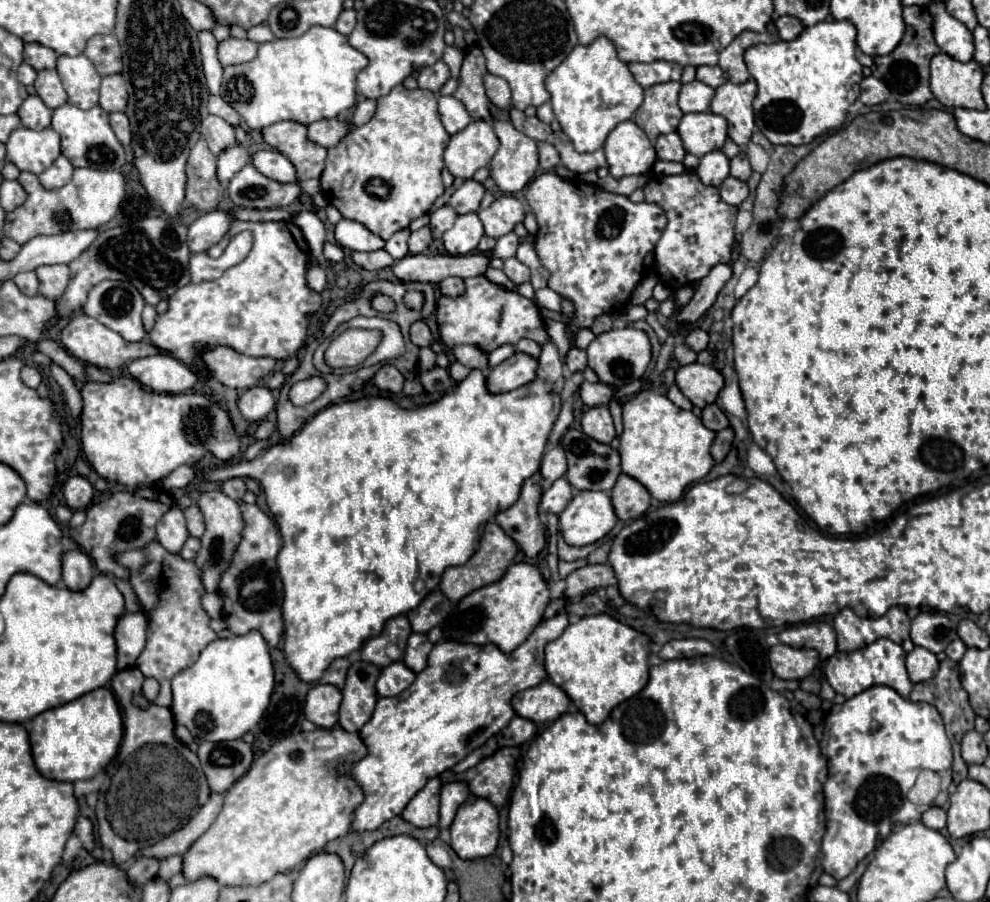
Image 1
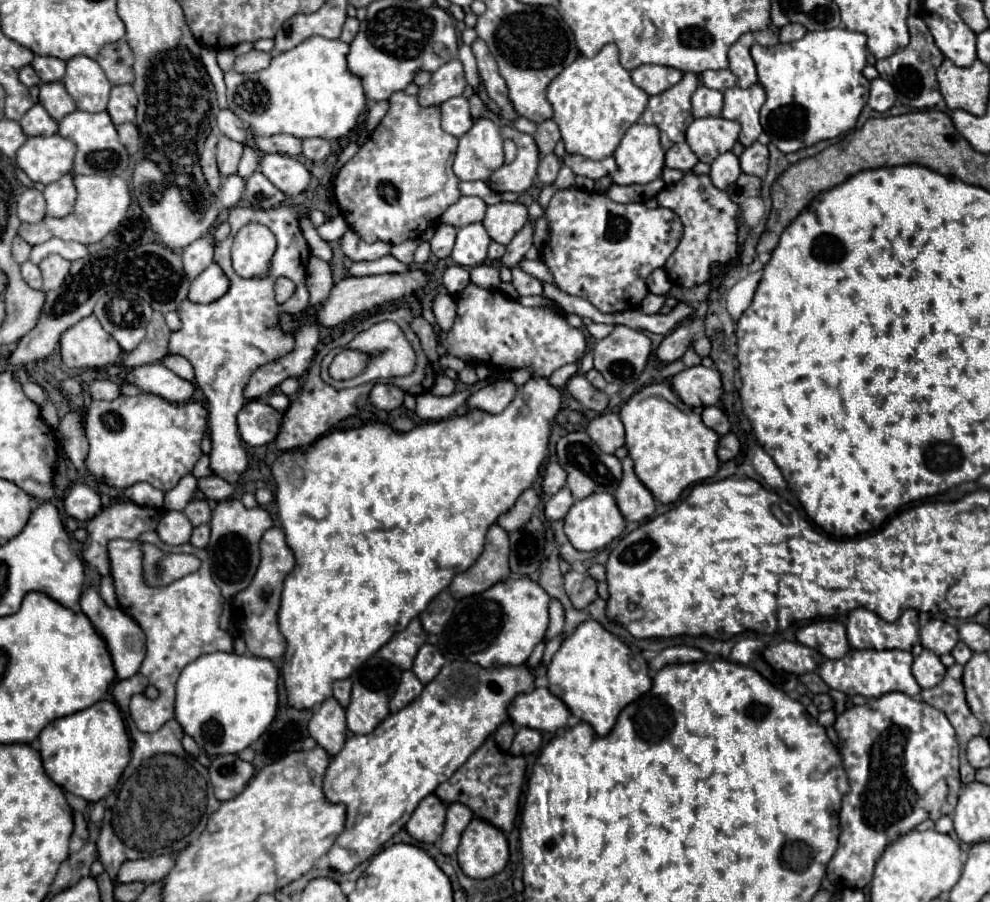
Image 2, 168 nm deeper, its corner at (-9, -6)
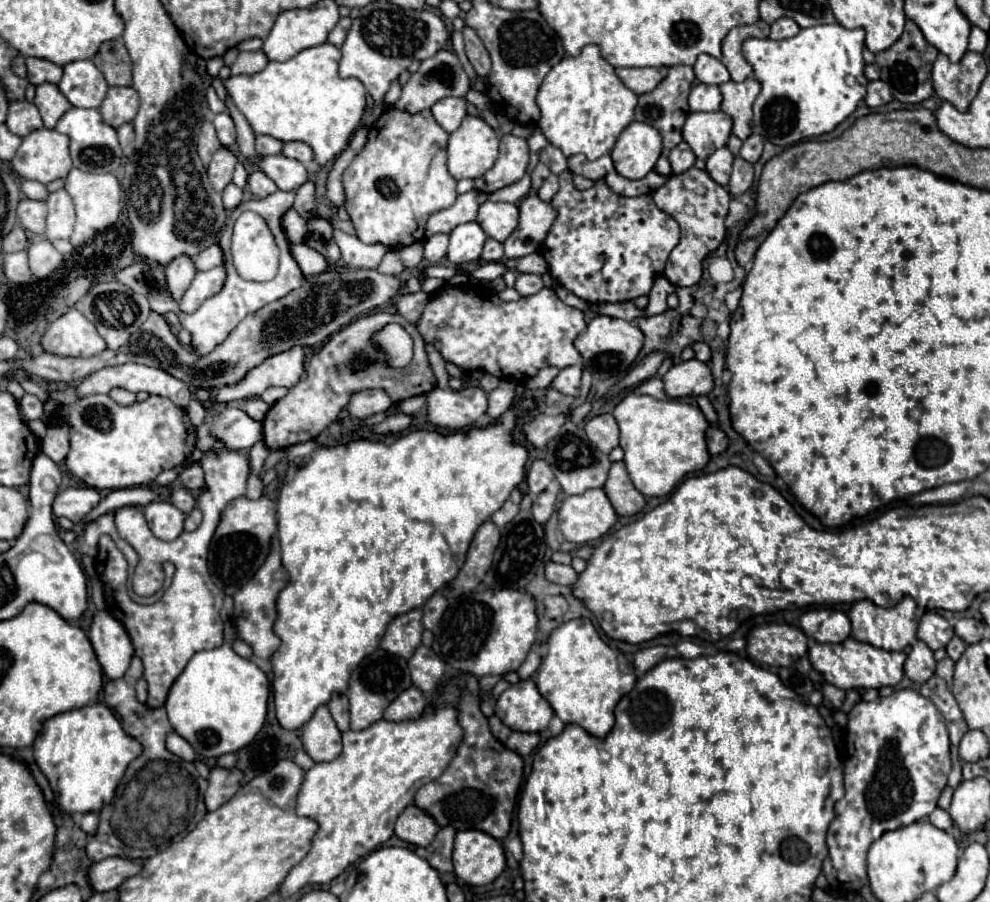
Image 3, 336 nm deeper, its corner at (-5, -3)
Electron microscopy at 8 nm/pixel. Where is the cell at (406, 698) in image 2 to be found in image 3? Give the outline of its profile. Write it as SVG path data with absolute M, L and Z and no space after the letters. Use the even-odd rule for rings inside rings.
M411 685L409 689L405 689L387 709L385 709L385 719L387 721L399 721L399 719L411 719L411 717L419 717L425 709L427 701L425 695Z

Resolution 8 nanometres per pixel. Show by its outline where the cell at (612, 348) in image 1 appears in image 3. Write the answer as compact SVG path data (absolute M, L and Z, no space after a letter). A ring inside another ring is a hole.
M599 315L577 337L575 347L579 349L579 353L583 357L583 367L589 369L593 379L595 381L605 381L609 377L625 375L631 369L633 361L637 359L637 355L639 355L639 351L643 347L643 333L641 333L641 329L637 325L633 325L629 321Z

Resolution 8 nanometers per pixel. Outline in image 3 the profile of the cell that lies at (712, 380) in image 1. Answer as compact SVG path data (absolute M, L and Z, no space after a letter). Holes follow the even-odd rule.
M689 359L673 365L663 375L665 393L673 399L677 397L697 397L707 395L713 389L713 377L707 363L699 359Z

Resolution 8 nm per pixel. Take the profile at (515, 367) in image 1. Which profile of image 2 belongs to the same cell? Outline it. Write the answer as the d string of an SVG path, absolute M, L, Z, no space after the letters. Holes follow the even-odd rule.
M499 380L491 386L485 386L477 392L473 392L467 398L467 406L471 410L483 410L489 414L499 414L513 400L515 392L517 392L517 386L511 380Z

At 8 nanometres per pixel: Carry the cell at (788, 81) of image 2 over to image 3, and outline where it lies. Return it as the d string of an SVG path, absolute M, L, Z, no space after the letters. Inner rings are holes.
M839 23L817 25L801 29L795 37L773 41L773 39L747 39L743 43L743 55L753 67L755 79L761 83L761 93L753 105L753 123L763 129L763 137L779 147L789 147L809 137L817 137L833 131L839 123L843 123L865 97L867 79L863 75L865 59L865 31L863 29L847 29Z

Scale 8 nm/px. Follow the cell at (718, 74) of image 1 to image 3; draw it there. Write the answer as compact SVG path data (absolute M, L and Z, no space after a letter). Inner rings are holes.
M699 55L693 69L695 69L695 77L707 85L721 85L721 83L727 83L731 79L727 67L711 55Z

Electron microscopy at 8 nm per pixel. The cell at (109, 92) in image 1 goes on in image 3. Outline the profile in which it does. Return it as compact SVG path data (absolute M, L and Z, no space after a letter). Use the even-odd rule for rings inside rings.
M109 87L105 101L99 111L103 121L111 127L121 127L123 123L131 123L139 109L139 95L133 87Z

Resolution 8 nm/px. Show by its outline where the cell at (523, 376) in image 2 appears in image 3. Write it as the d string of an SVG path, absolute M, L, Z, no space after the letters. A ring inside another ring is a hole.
M501 379L499 387L495 391L489 393L489 409L487 409L487 415L491 419L497 419L501 413L505 413L515 397L515 387L517 383L511 381L511 379Z

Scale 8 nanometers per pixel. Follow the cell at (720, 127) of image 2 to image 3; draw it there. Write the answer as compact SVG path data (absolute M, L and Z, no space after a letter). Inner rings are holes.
M723 111L691 113L683 125L683 139L697 159L707 159L719 147L725 147L733 129L733 119Z

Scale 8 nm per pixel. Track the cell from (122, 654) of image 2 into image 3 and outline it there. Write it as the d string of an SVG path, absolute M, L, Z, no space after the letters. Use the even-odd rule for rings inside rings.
M97 611L91 619L89 639L95 647L103 673L109 679L123 677L133 659L133 643L123 623L107 611Z

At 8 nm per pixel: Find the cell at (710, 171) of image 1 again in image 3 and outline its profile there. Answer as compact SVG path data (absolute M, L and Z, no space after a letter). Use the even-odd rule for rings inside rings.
M721 147L707 159L707 173L715 183L727 185L731 175L731 165L733 165L733 153L727 147Z

